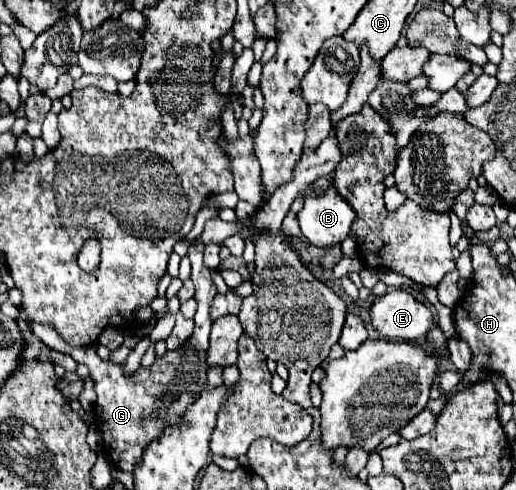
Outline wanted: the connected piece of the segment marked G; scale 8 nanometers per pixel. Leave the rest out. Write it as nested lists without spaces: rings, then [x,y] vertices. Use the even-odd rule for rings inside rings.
[[[197,240],[195,246],[189,248],[187,256],[193,266],[191,280],[195,284],[195,300],[197,300],[197,314],[193,318],[195,332],[193,332],[191,340],[187,340],[187,344],[183,348],[179,348],[179,352],[167,352],[165,356],[157,358],[149,370],[139,368],[135,376],[125,378],[123,366],[117,366],[109,360],[107,362],[101,360],[93,346],[91,348],[75,348],[75,346],[67,344],[55,332],[55,328],[43,326],[43,324],[31,326],[33,334],[43,344],[53,348],[55,352],[71,356],[75,362],[85,364],[89,368],[89,376],[91,376],[91,380],[95,384],[95,392],[97,392],[95,424],[97,424],[99,432],[103,434],[103,446],[105,446],[107,456],[111,458],[113,466],[117,466],[119,470],[133,472],[135,462],[139,462],[143,448],[147,448],[147,444],[151,440],[155,440],[155,436],[159,436],[159,432],[163,432],[163,424],[167,424],[167,420],[175,420],[175,416],[179,416],[179,412],[183,412],[183,408],[187,408],[187,404],[191,404],[191,400],[197,400],[197,396],[205,388],[205,380],[207,380],[205,358],[207,358],[209,330],[211,330],[209,308],[213,304],[217,290],[211,280],[211,270],[203,264],[203,242],[201,240]]]

